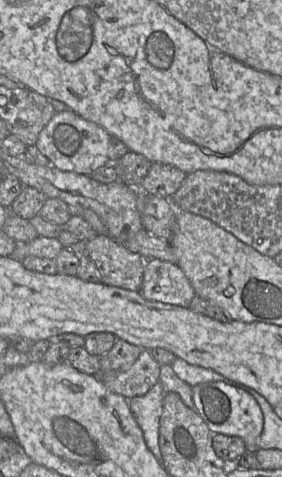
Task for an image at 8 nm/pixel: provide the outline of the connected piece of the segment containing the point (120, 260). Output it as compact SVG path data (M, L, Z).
M101 233L88 240L87 255L95 263L101 282L140 292L145 269L140 253Z

